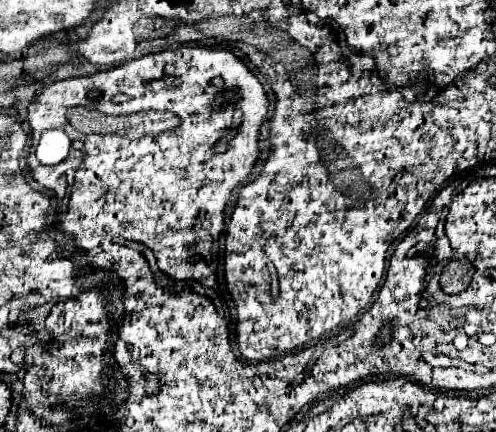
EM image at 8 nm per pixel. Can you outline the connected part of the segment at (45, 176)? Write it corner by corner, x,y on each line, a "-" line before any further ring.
65,158
63,162
55,164
55,166
43,166
43,164
29,164
29,166
33,172
33,178
43,188
53,190
61,202
67,192
67,170
71,170
75,166
75,160
77,158

